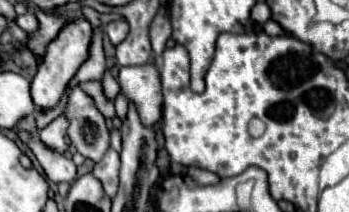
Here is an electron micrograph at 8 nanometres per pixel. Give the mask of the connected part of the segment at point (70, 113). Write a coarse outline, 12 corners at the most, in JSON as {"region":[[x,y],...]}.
{"region":[[71,87],[63,115],[77,151],[95,163],[109,131],[93,97]]}

